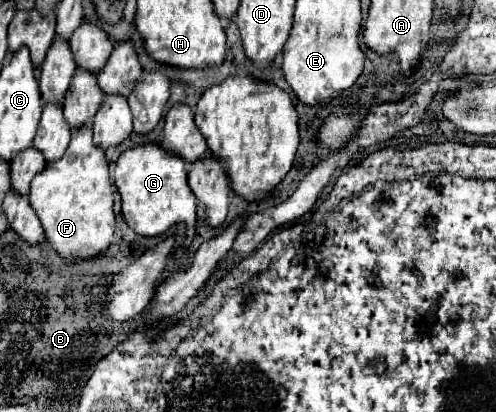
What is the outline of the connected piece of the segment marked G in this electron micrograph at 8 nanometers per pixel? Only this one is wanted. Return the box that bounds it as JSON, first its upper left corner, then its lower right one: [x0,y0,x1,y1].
[116,144,196,248]

